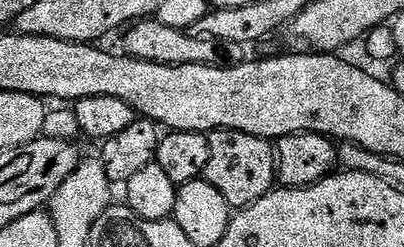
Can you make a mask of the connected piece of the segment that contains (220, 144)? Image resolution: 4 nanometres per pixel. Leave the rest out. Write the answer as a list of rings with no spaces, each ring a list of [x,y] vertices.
[[[219,130],[209,133],[210,149],[204,179],[230,203],[231,209],[241,210],[264,198],[276,187],[276,148],[269,140],[243,132]]]

